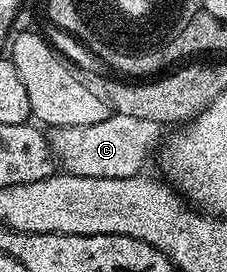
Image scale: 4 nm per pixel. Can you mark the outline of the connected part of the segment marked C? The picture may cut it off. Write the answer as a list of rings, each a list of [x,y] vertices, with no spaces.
[[[114,112],[104,122],[88,126],[50,128],[50,151],[63,173],[88,178],[128,178],[139,175],[164,136],[163,125]]]

